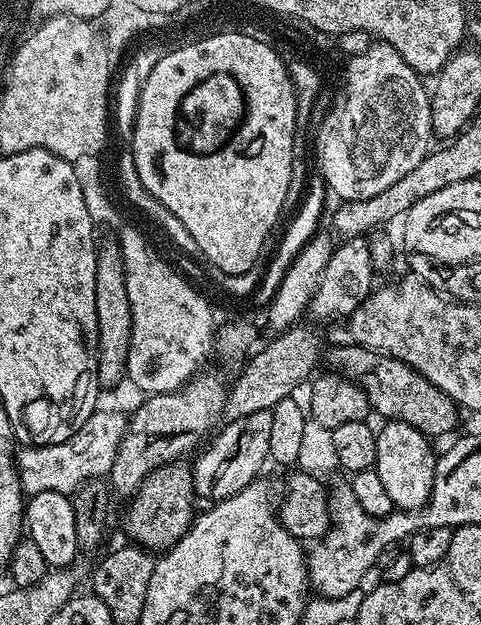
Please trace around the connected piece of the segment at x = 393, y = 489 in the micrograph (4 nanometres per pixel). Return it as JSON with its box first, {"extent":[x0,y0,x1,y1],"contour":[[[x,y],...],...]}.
{"extent":[374,420,437,510],"contour":[[[388,420],[377,432],[377,458],[374,470],[385,486],[389,498],[393,498],[396,509],[418,510],[431,498],[433,474],[437,452],[431,449],[432,441],[421,434],[409,422]]]}

